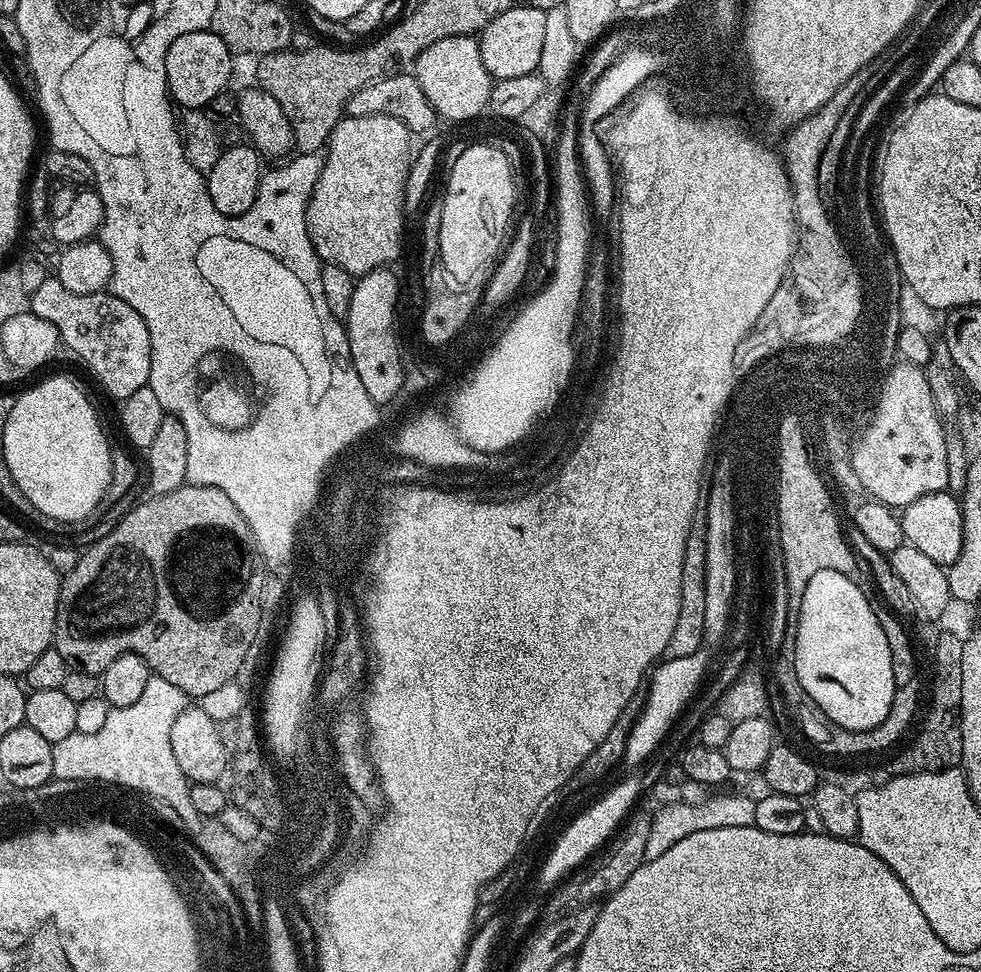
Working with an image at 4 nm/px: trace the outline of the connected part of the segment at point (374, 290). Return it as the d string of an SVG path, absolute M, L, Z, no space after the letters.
M375 268L355 281L346 317L348 345L354 370L358 370L362 387L377 406L391 405L404 379L402 355L396 351L396 343L400 340L392 340L392 331L398 328L398 318L392 315L393 299L392 282L386 278L381 268Z

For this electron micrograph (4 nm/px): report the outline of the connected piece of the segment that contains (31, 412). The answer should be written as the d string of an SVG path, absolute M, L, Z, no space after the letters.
M52 376L24 393L19 393L6 421L6 464L14 476L22 494L52 519L64 523L78 522L90 515L101 501L110 485L114 452L108 449L108 436L100 425L100 416L88 396L72 380L64 376Z

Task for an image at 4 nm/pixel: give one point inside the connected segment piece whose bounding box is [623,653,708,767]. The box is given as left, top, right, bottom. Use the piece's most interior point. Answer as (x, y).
(673, 683)

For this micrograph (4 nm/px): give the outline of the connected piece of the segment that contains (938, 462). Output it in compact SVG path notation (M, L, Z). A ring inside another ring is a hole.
M900 362L888 369L888 373L892 379L885 389L872 428L864 440L860 440L853 468L855 479L860 480L871 499L879 500L893 510L902 510L914 502L914 498L948 488L946 438L944 421L936 413L923 367Z

